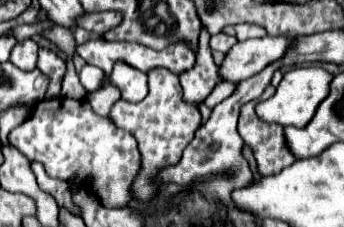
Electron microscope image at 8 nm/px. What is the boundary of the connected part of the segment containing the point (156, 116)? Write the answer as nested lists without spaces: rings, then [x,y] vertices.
[[[152,70],[152,74],[148,74],[148,86],[150,86],[150,92],[142,102],[132,104],[132,102],[118,100],[110,112],[112,122],[128,130],[138,142],[138,148],[142,154],[142,166],[132,184],[134,186],[132,192],[134,192],[134,200],[140,200],[140,202],[154,200],[154,196],[160,192],[160,182],[154,178],[158,178],[158,172],[162,168],[174,166],[180,162],[182,150],[194,138],[194,132],[202,122],[198,106],[184,102],[180,80],[170,70]]]

